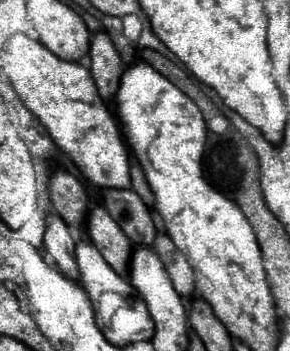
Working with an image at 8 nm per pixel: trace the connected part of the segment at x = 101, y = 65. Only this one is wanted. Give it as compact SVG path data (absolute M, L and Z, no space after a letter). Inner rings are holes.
M99 31L91 37L89 57L91 57L91 75L95 79L99 95L113 111L111 99L119 87L119 79L121 79L125 67L123 67L123 61L119 57L115 45L111 43L111 39L105 31Z

